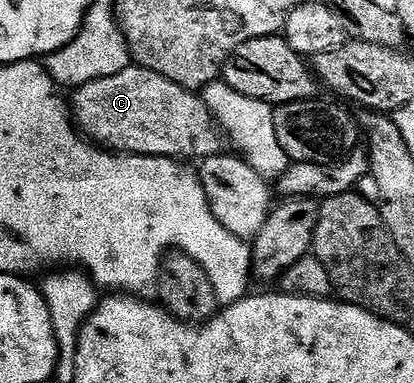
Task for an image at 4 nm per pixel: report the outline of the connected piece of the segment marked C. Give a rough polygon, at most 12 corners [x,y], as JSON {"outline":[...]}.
{"outline":[[144,66],[74,87],[112,152],[202,160],[224,135],[202,97]]}

